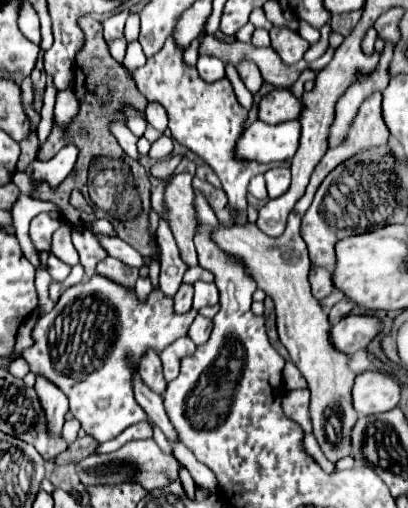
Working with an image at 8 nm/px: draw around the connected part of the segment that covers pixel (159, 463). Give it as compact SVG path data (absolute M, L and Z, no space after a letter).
M135 440L125 444L115 454L101 454L101 456L87 456L85 460L77 462L77 474L81 478L83 486L95 486L95 484L121 484L121 482L137 482L145 490L163 488L169 482L177 478L179 462L173 456L165 456L155 440Z

